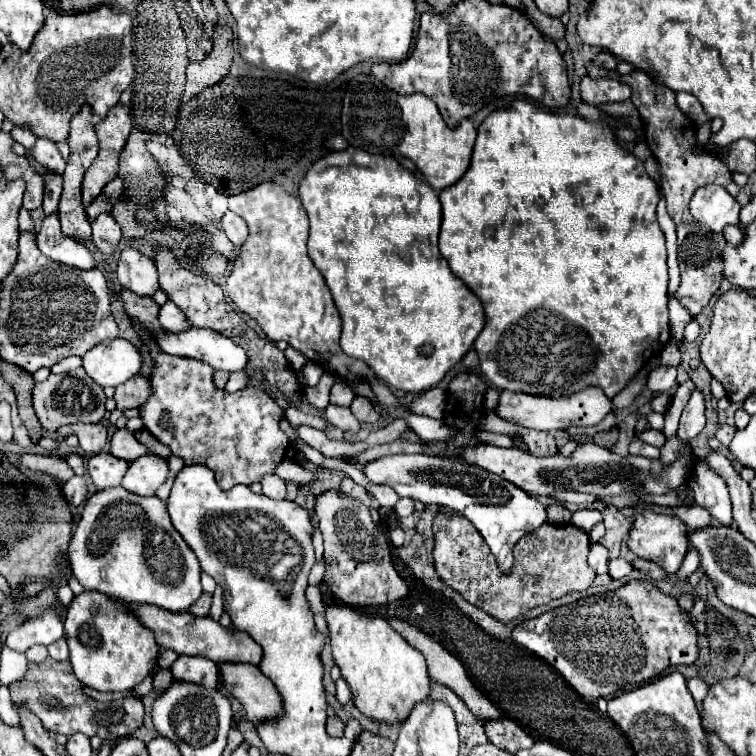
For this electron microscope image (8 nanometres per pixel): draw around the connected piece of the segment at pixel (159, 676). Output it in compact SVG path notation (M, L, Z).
M158 670L156 674L154 674L154 682L152 682L152 690L160 690L160 692L164 692L168 686L172 684L172 674L170 674L170 670Z

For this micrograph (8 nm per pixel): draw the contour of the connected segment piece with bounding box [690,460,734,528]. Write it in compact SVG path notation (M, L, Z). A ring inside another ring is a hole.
M698 460L692 470L690 490L694 494L694 502L710 512L712 518L720 522L720 526L734 528L730 496L724 480L708 468L704 460Z

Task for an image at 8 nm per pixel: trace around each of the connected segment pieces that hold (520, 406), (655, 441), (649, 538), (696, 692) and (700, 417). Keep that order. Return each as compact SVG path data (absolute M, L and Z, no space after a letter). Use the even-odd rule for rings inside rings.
M584 388L580 392L576 392L574 396L568 398L544 398L544 396L530 396L530 394L520 394L520 392L500 392L500 400L498 406L494 408L494 412L512 424L524 426L524 428L532 428L532 430L566 430L568 426L596 426L598 422L602 422L602 418L612 410L612 402L610 398L604 396L604 392L600 392L600 388Z
M646 430L646 432L640 432L640 434L636 434L636 438L640 438L640 440L644 440L644 442L648 442L648 444L652 444L652 446L656 446L656 448L662 448L664 446L664 434L662 432L658 432L658 430Z
M652 510L634 512L632 518L634 520L632 520L632 526L630 526L630 540L628 540L630 550L644 560L652 560L652 562L660 564L668 574L676 574L678 568L682 566L682 560L684 560L688 548L690 548L686 524L676 516L656 514Z
M690 678L688 680L688 688L690 688L696 704L702 704L702 700L704 700L704 696L708 692L708 684L704 680L700 680L700 678Z
M694 390L684 412L680 418L680 426L678 426L678 438L680 440L692 440L694 436L698 436L702 432L706 424L706 416L704 416L704 394L700 390Z

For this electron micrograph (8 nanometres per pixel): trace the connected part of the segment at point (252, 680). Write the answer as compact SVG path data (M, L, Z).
M220 662L220 684L246 710L252 724L282 714L282 698L258 666L242 662Z

